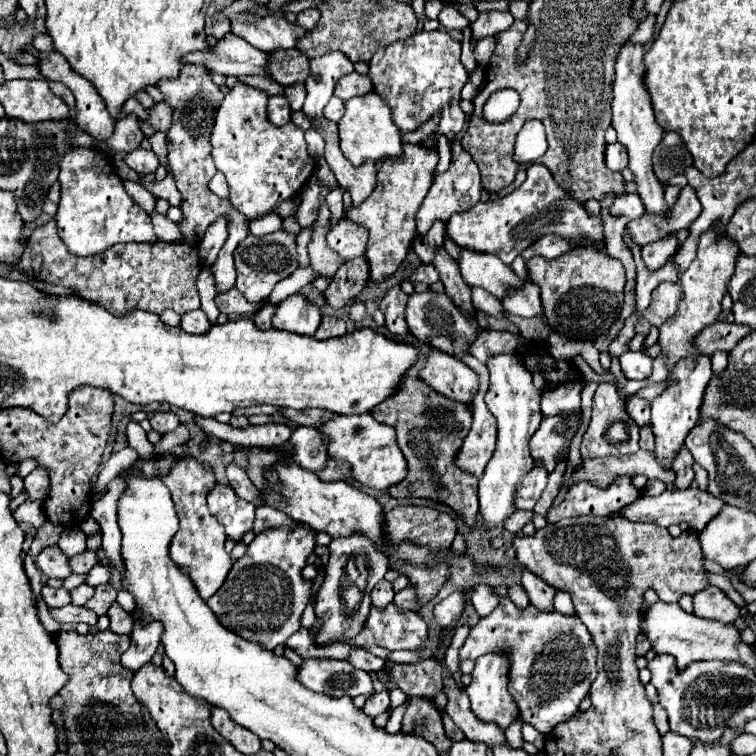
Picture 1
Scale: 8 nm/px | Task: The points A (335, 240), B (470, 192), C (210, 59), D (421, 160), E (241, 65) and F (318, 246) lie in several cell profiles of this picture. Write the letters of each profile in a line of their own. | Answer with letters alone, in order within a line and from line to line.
A
B
C E
D
F

